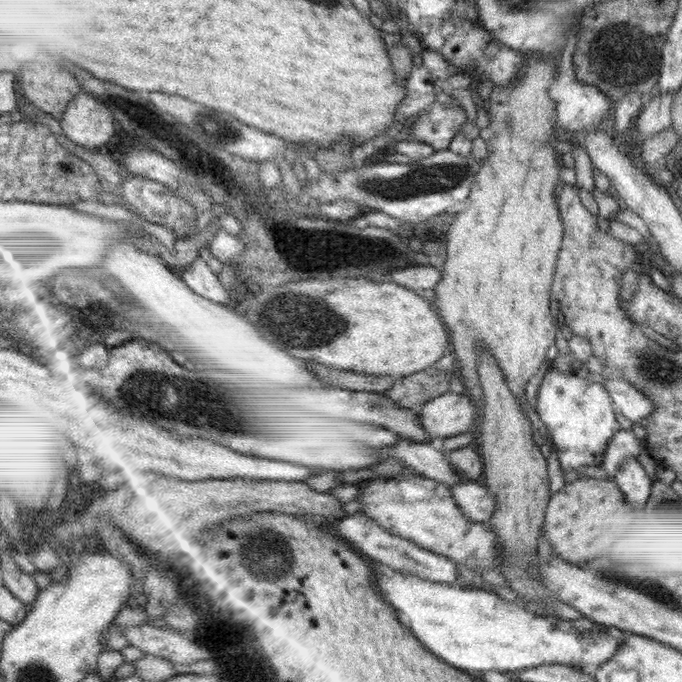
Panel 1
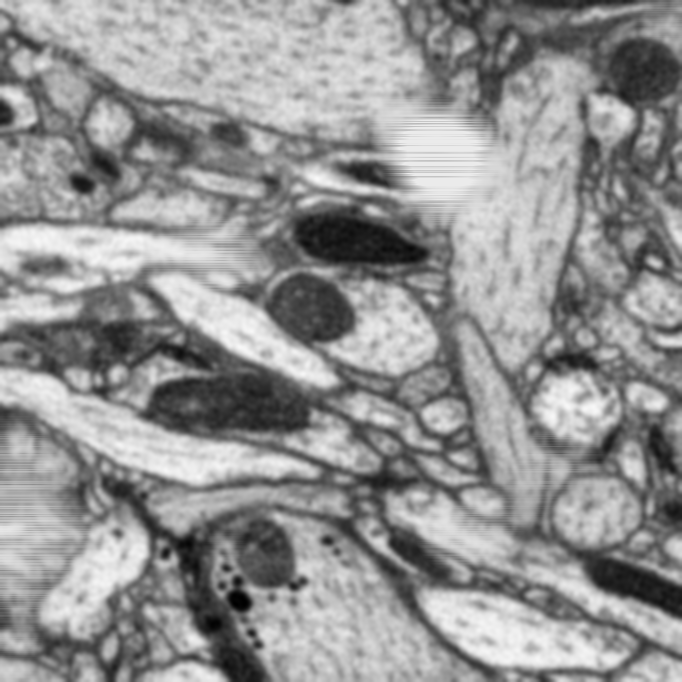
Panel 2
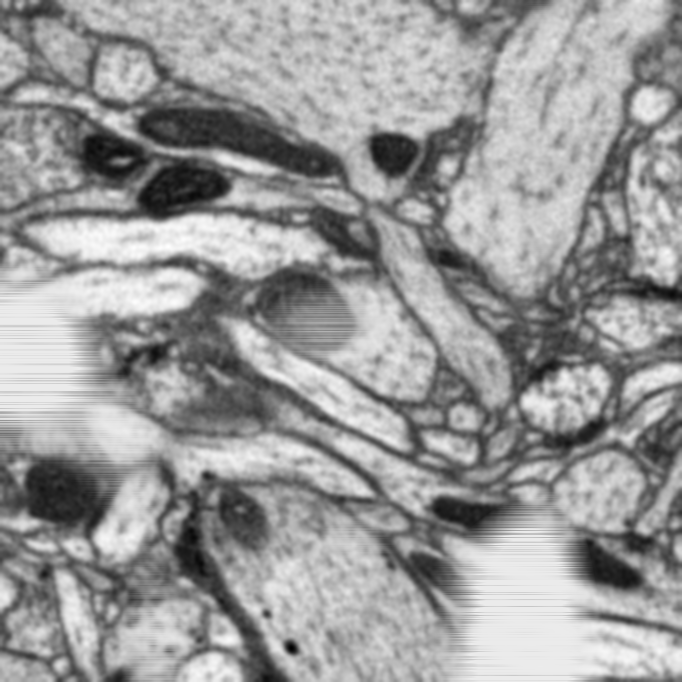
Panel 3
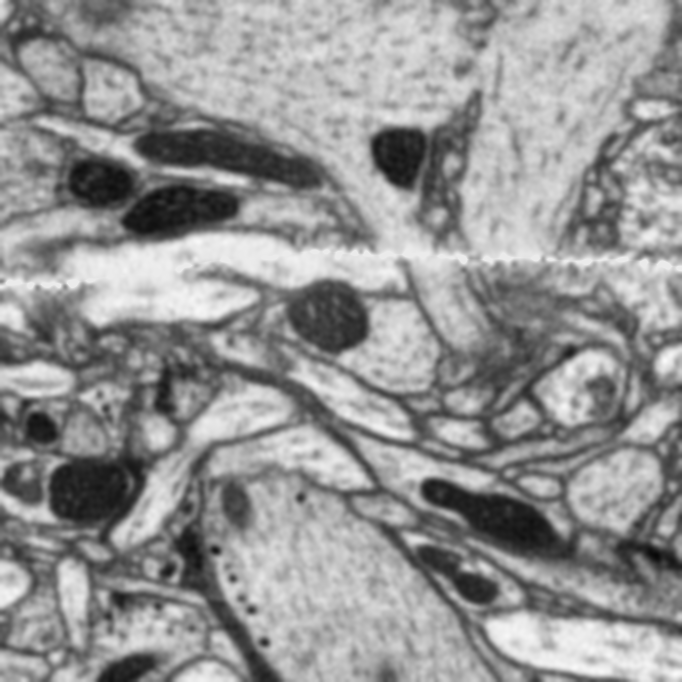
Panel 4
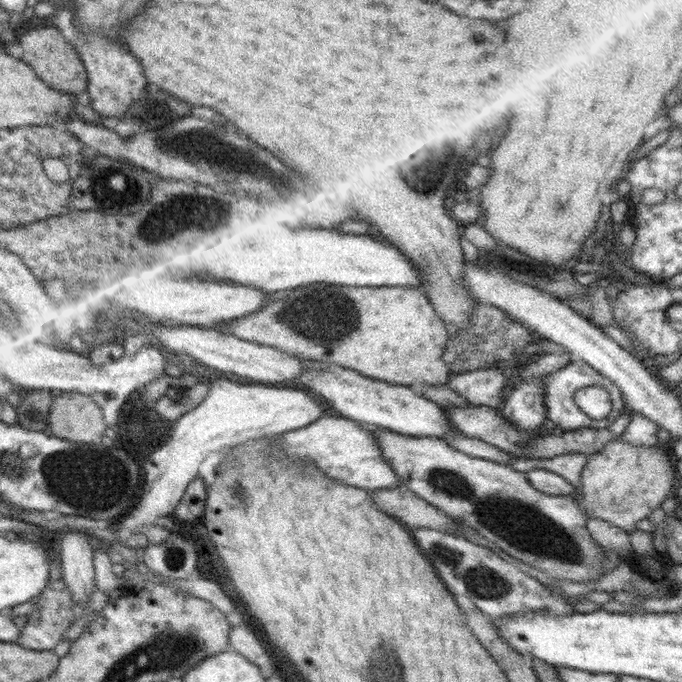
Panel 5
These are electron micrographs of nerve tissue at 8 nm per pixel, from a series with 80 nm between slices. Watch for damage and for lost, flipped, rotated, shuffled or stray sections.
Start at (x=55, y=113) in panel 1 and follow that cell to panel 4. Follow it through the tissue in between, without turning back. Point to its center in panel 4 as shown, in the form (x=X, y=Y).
(x=57, y=78)

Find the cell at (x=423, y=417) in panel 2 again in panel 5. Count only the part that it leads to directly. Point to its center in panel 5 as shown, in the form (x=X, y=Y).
(x=482, y=387)

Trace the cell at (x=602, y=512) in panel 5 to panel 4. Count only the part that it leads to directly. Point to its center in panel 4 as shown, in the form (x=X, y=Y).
(x=612, y=493)

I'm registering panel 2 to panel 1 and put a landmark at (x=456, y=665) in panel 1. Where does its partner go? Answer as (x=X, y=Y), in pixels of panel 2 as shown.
(x=470, y=659)

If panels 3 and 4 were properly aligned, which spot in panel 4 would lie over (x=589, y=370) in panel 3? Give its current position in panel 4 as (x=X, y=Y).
(x=609, y=354)

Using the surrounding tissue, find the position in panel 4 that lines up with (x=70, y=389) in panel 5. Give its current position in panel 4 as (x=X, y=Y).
(x=75, y=400)

